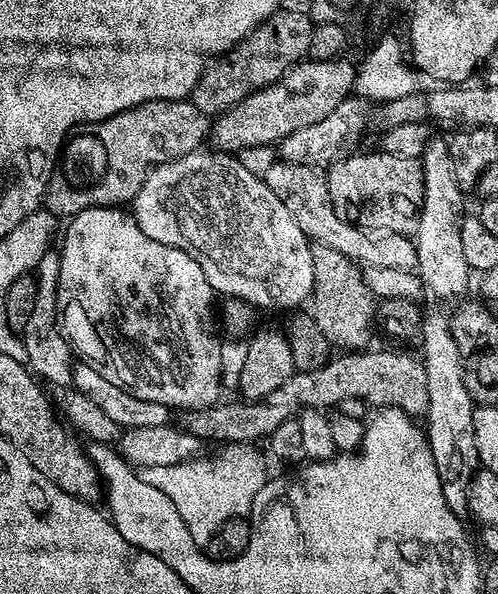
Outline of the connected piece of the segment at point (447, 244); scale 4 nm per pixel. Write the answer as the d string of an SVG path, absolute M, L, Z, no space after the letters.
M432 136L423 149L423 202L419 208L417 231L413 234L415 254L419 260L417 276L425 293L439 301L451 301L473 281L473 270L465 263L461 248L461 221L464 190L453 175L453 163L447 146L448 138Z

